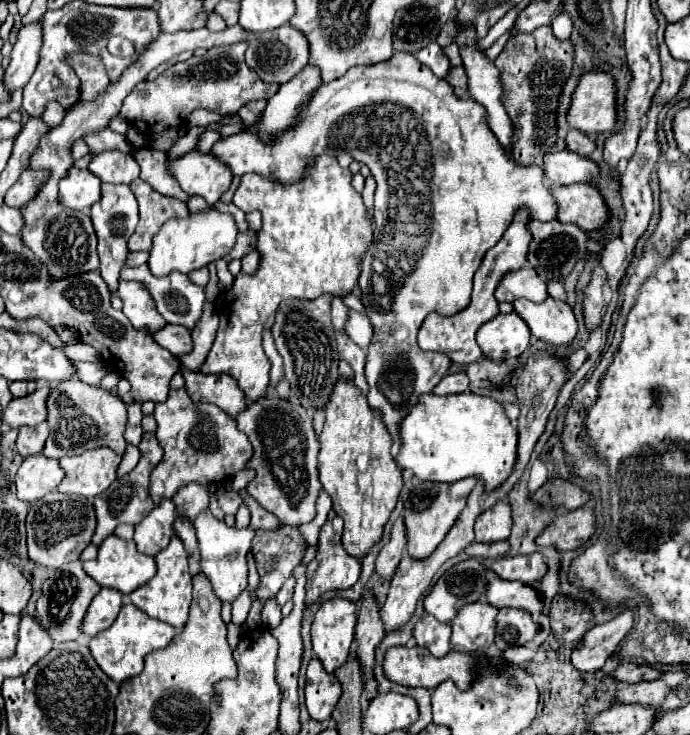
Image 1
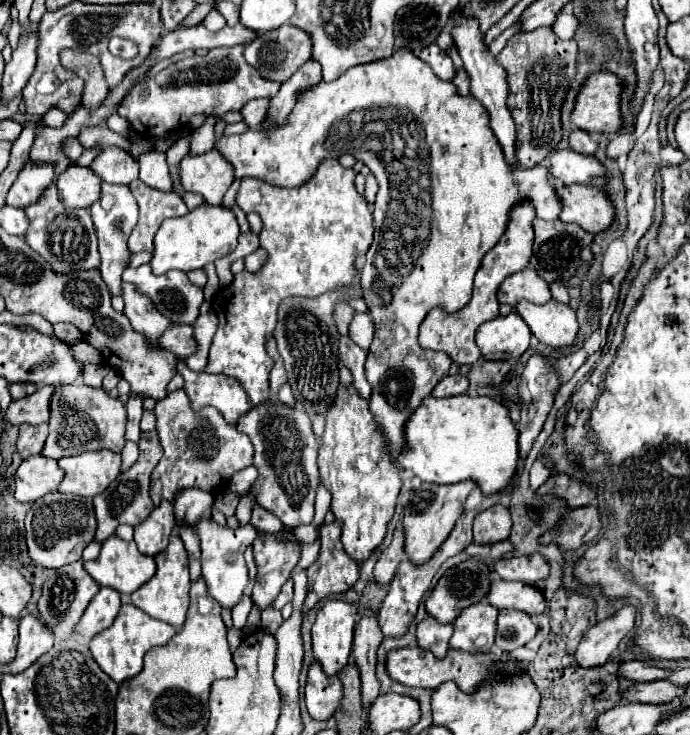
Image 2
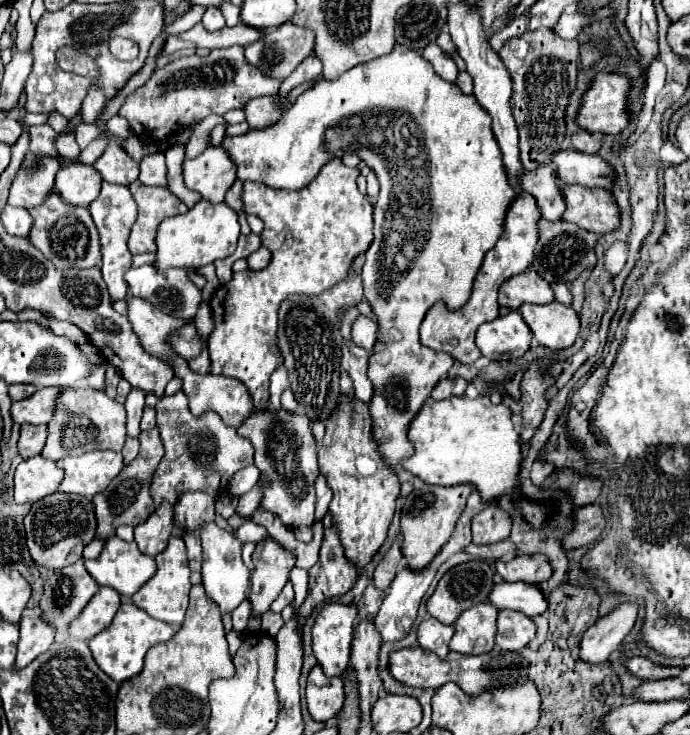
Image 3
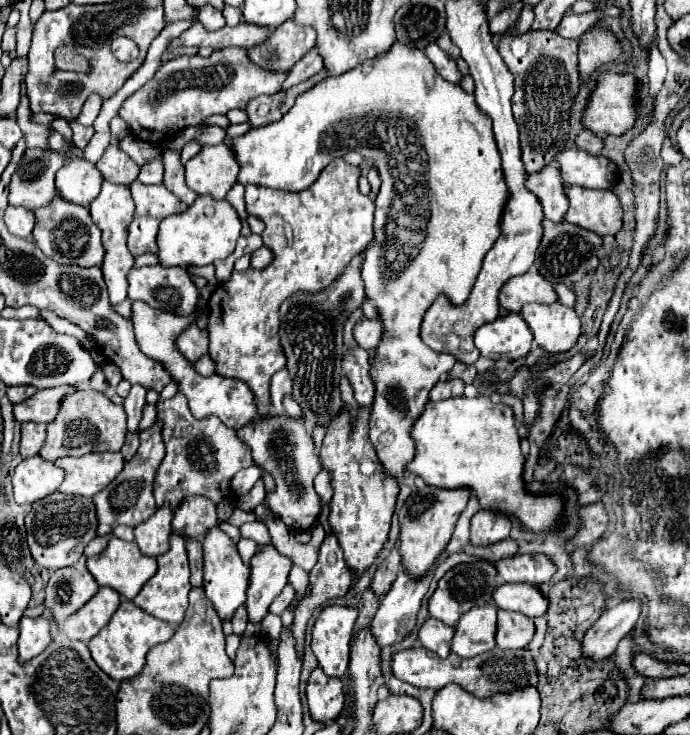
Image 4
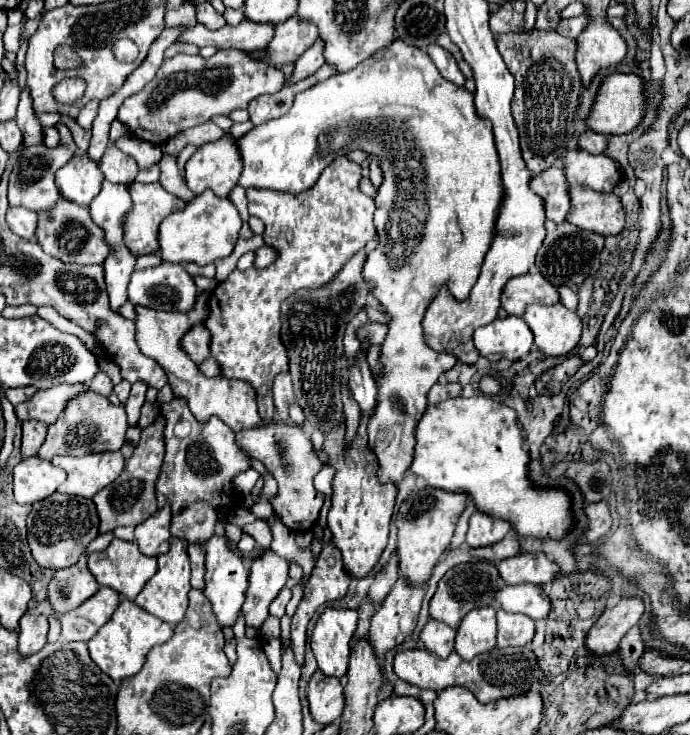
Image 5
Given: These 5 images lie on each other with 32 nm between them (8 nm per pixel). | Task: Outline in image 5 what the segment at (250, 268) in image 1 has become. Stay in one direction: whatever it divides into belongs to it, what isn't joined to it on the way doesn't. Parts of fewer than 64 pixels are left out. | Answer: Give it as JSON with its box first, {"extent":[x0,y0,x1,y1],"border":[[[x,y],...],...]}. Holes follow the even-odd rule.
{"extent":[254,246,276,268],"border":[[[262,246],[262,248],[256,250],[254,266],[256,266],[256,268],[266,268],[266,266],[270,266],[274,260],[276,260],[276,250],[274,250],[274,248],[268,248],[268,246]]]}

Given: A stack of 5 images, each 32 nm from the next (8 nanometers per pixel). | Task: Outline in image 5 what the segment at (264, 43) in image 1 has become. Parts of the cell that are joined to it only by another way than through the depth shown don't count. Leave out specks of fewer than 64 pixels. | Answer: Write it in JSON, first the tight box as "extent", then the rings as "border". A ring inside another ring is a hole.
{"extent":[260,16,318,68],"border":[[[296,16],[288,18],[284,24],[278,24],[274,30],[272,42],[264,46],[268,52],[268,60],[260,60],[272,68],[280,68],[280,64],[294,64],[306,48],[310,48],[318,38],[318,30],[314,24],[300,22]]]}

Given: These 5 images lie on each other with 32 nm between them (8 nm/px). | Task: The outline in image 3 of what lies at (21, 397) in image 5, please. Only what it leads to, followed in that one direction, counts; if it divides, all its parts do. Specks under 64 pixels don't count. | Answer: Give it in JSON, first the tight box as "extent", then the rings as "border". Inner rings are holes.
{"extent":[8,384,36,402],"border":[[[14,384],[14,386],[8,386],[8,394],[10,394],[10,398],[12,398],[14,402],[28,398],[28,396],[32,396],[34,392],[36,392],[36,386],[32,386],[32,384]]]}

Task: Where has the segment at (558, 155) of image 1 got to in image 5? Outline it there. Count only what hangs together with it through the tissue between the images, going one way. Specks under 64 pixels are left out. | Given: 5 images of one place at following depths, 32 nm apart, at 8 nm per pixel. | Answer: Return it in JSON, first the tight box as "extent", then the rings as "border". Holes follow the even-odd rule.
{"extent":[562,148,620,192],"border":[[[574,148],[562,156],[562,168],[568,184],[588,186],[600,192],[612,192],[614,186],[620,182],[618,162],[604,154],[594,156]]]}

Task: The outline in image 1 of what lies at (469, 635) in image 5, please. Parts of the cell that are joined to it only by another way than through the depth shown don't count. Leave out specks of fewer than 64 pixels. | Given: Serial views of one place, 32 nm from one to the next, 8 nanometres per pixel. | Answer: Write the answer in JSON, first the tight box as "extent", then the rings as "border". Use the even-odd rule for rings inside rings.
{"extent":[450,600,498,654],"border":[[[486,600],[464,604],[464,608],[460,608],[460,614],[456,614],[456,618],[450,622],[450,644],[460,646],[464,652],[484,654],[494,642],[496,614],[498,608],[490,606]]]}

